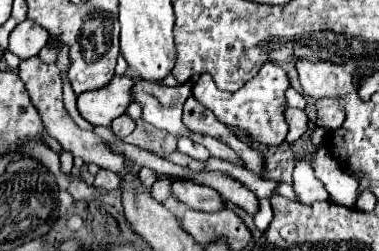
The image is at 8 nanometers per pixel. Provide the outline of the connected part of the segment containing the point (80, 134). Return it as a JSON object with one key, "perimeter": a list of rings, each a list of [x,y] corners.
{"perimeter":[[[31,57],[31,59],[25,59],[21,61],[19,65],[19,77],[21,81],[25,83],[27,87],[27,93],[31,97],[31,103],[35,105],[35,109],[39,111],[39,117],[45,125],[45,131],[57,139],[61,143],[61,147],[65,151],[71,151],[75,157],[81,157],[85,163],[95,163],[103,169],[111,169],[119,175],[125,175],[125,165],[127,165],[127,159],[123,159],[121,155],[113,153],[109,149],[109,145],[97,137],[93,131],[85,131],[85,129],[79,129],[73,119],[69,117],[69,113],[65,111],[63,107],[63,97],[61,97],[61,89],[63,89],[63,79],[61,79],[61,71],[57,69],[57,65],[47,65],[43,63],[39,57]]]}

